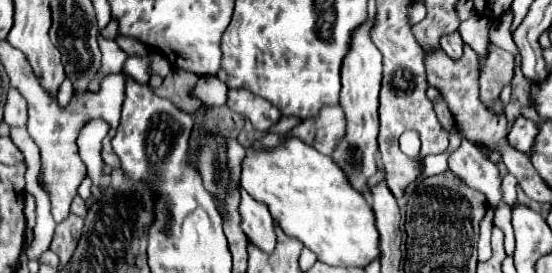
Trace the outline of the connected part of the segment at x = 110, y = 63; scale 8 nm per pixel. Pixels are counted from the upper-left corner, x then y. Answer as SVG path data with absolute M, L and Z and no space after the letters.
M98 38L100 42L100 50L102 50L102 66L100 70L96 72L96 78L90 82L88 90L90 92L98 92L100 90L100 82L104 76L108 74L114 74L114 72L122 72L122 66L126 62L126 54L118 48L118 44L114 40L104 40L104 38Z

